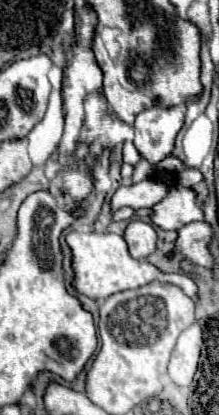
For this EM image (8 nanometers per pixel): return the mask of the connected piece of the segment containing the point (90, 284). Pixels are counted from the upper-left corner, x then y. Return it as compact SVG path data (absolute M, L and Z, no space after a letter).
M69 232L65 236L67 246L71 248L71 268L73 268L73 288L83 294L89 296L93 300L105 300L117 292L123 290L133 290L133 288L141 288L153 280L161 280L161 282L171 282L177 284L179 288L183 288L189 296L195 296L195 286L191 288L187 282L191 282L189 278L183 278L179 274L163 274L161 270L157 270L155 266L151 266L147 260L135 260L133 256L129 256L127 244L119 234L111 234L111 232Z

